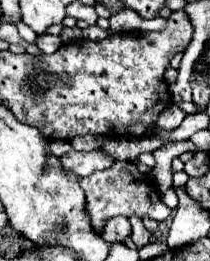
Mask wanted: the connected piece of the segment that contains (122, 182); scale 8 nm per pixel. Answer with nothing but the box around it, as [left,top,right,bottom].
[81,160,171,234]

